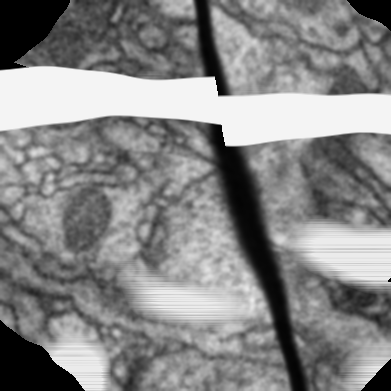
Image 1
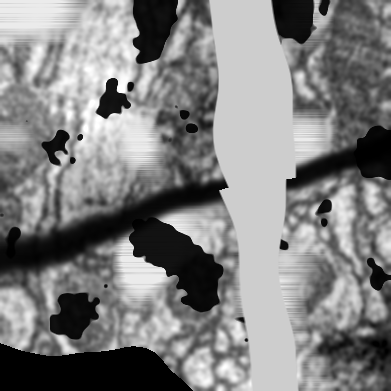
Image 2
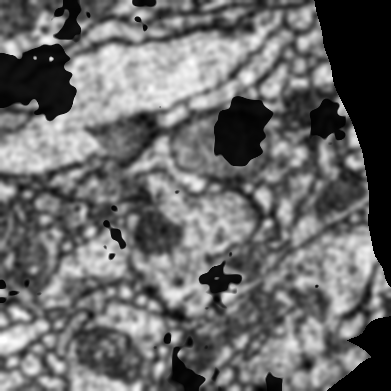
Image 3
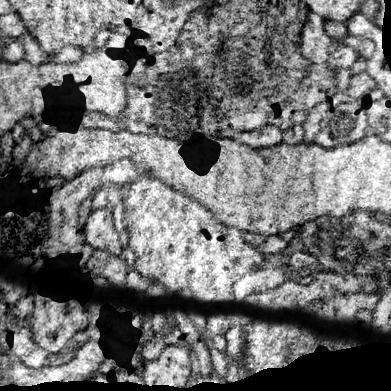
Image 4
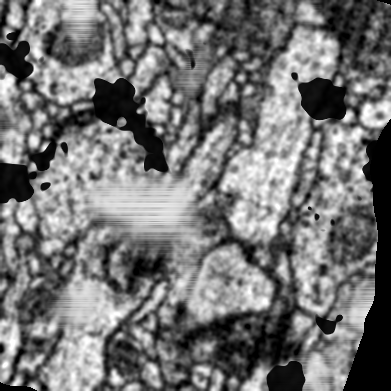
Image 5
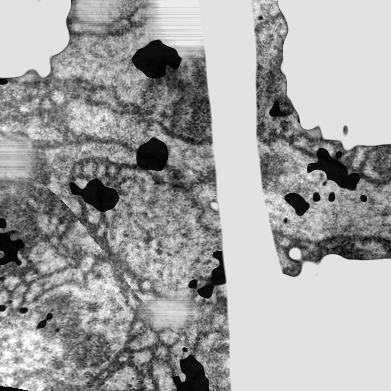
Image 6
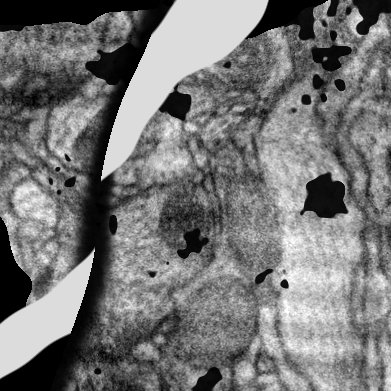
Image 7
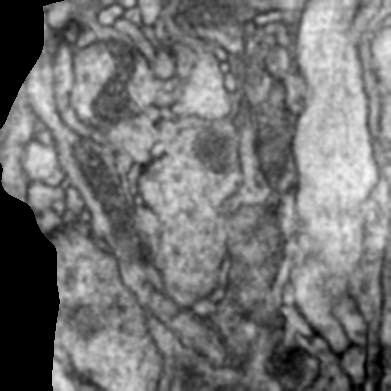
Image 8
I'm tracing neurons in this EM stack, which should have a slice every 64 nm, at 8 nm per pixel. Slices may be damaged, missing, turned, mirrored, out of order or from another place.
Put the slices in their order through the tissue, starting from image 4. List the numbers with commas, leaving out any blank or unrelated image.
4, 6, 5, 1, 8, 3, 7, 2

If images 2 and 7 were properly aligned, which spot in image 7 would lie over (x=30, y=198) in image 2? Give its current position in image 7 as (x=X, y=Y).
(x=388, y=196)

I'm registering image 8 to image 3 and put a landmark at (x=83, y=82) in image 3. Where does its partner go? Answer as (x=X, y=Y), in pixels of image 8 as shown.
(x=344, y=135)

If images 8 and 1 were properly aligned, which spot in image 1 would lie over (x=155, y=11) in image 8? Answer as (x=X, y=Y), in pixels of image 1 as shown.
(x=82, y=149)

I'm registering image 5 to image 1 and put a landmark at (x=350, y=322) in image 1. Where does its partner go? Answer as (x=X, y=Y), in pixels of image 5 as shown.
(x=92, y=360)

